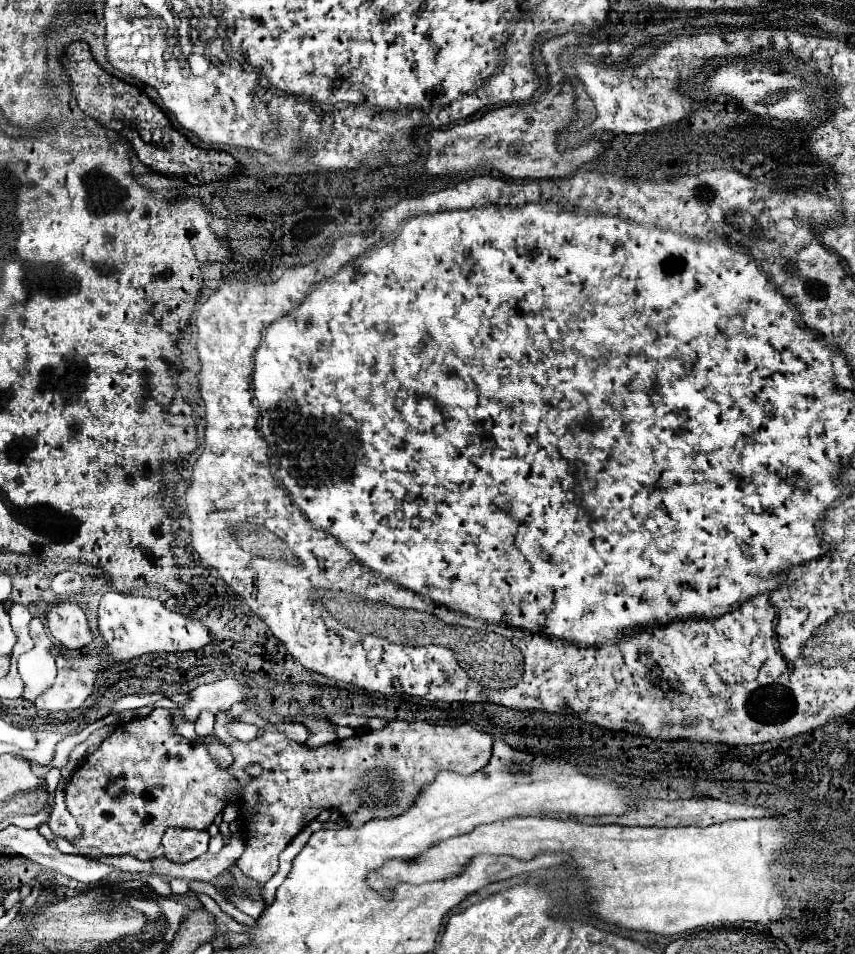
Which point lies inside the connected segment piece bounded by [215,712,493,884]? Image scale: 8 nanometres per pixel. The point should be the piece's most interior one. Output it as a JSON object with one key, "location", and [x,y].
{"location":[353,775]}

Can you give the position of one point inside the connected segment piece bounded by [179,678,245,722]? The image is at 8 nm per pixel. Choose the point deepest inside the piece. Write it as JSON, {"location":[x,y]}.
{"location":[221,695]}

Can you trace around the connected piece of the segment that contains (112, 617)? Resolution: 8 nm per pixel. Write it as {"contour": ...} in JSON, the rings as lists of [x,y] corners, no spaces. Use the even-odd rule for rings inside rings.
{"contour":[[[119,592],[103,594],[99,602],[99,628],[105,630],[105,642],[111,662],[123,662],[147,652],[187,652],[199,650],[211,642],[209,630],[189,616],[167,610],[155,598],[129,596]]]}

